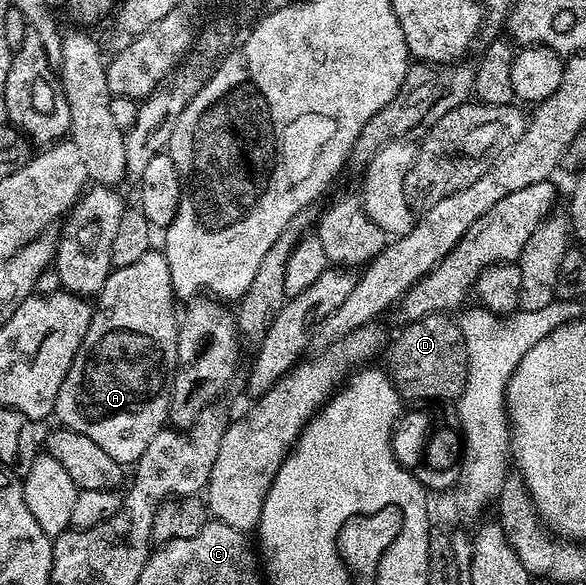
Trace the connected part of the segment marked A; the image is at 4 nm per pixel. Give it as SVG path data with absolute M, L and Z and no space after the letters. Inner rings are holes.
M150 251L146 255L142 255L142 259L130 263L130 267L113 268L95 298L95 312L92 314L92 322L70 363L70 371L66 371L66 379L62 379L62 387L56 396L58 417L60 413L59 424L65 429L73 429L90 439L94 439L94 443L98 443L98 447L102 447L102 451L106 451L106 455L110 455L125 467L138 461L142 451L146 451L150 439L154 439L154 435L165 428L166 422L169 420L168 400L172 398L172 376L176 370L176 331L178 328L177 314L172 314L172 301L174 302L174 294L170 279L170 267L166 263L163 252Z

